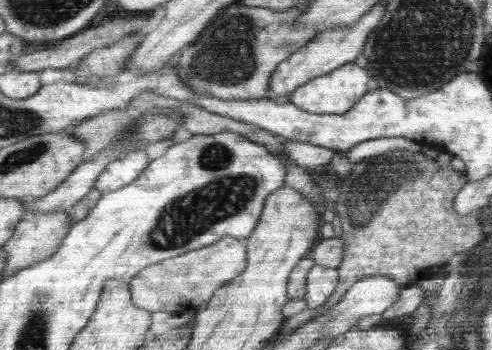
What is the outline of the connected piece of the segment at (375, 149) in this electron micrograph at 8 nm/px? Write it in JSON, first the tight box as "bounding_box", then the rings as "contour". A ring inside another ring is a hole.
{"bounding_box":[342,137,423,164],"contour":[[[380,137],[378,139],[370,139],[362,141],[358,145],[354,145],[352,149],[348,149],[342,154],[355,164],[372,156],[377,156],[394,149],[407,149],[408,151],[422,151],[423,143],[414,141],[406,137]]]}

